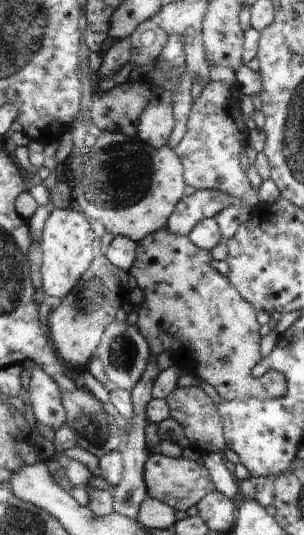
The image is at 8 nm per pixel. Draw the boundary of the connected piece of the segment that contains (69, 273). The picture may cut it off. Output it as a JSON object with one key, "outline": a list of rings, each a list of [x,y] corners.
{"outline":[[[49,207],[49,217],[43,225],[43,237],[41,237],[41,247],[43,247],[43,293],[49,297],[59,297],[65,299],[75,291],[77,283],[83,279],[83,275],[91,269],[93,257],[93,241],[95,233],[89,223],[89,217],[79,211],[63,211],[63,209],[51,209]]]}

